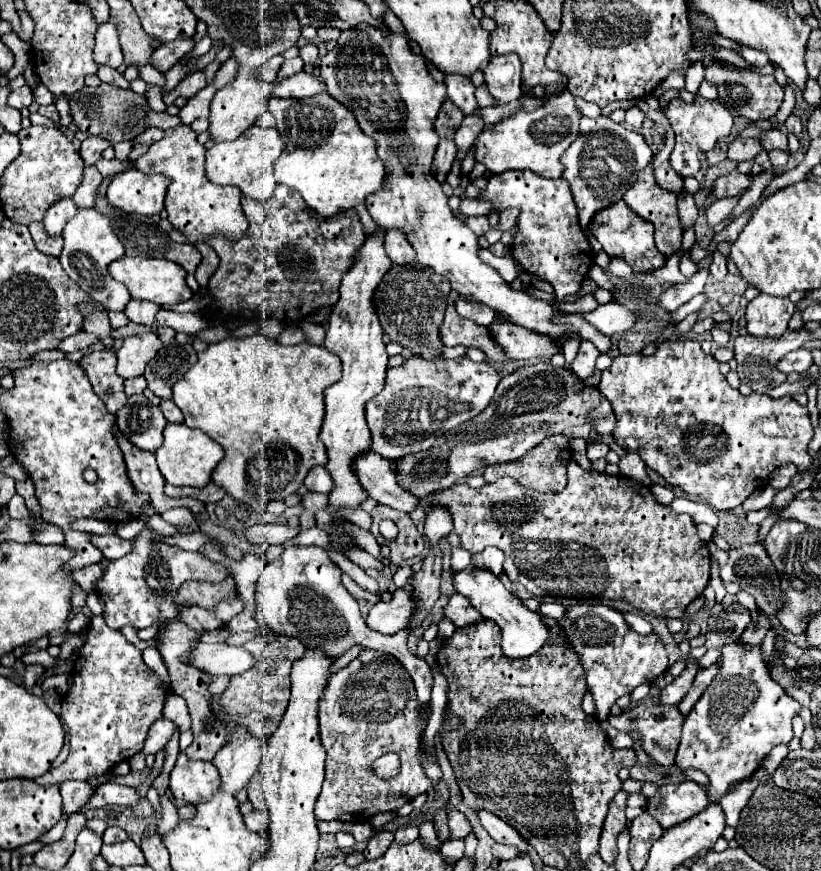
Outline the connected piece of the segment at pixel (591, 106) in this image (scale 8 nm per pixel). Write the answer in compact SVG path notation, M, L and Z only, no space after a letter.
M575 97L575 101L583 115L594 120L601 115L601 110L596 104L584 101L584 99L580 99L580 97Z

